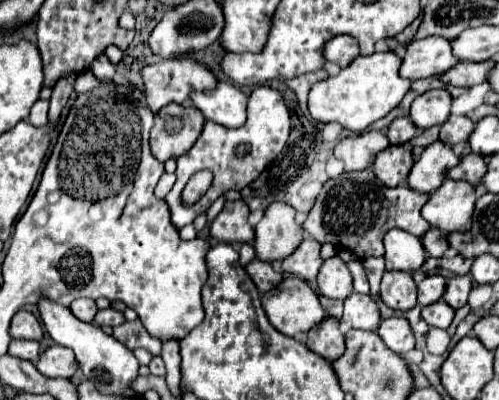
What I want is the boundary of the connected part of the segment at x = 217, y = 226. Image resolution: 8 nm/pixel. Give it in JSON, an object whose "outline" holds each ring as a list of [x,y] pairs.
{"outline":[[[228,201],[222,213],[212,221],[210,235],[224,243],[248,243],[254,239],[254,229],[248,223],[250,209],[244,201]]]}

